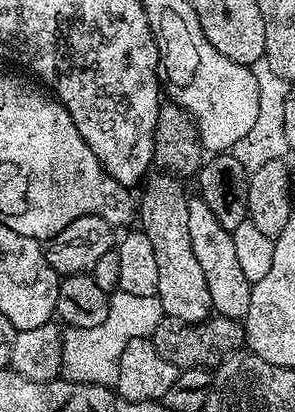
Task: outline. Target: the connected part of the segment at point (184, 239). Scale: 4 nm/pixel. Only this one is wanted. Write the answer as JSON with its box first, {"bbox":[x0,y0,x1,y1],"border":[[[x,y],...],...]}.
{"bbox":[138,174,213,324],"border":[[[152,174],[143,181],[144,193],[138,196],[138,220],[141,220],[142,231],[150,238],[154,245],[154,255],[158,261],[158,290],[165,313],[173,320],[185,320],[193,324],[199,320],[207,320],[213,315],[210,302],[210,290],[206,287],[206,274],[202,274],[202,265],[194,255],[194,246],[190,246],[190,230],[186,230],[186,221],[190,219],[188,209],[189,193],[184,193],[184,188],[179,179],[167,174]]]}

